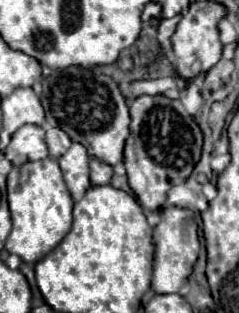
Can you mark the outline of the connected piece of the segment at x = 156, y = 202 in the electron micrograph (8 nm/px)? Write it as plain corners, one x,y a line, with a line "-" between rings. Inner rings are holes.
163,94
139,96
129,106
131,136
125,142
123,164
127,180
139,204
149,212
159,212
167,200
169,188
185,182
201,156
201,130
179,100

